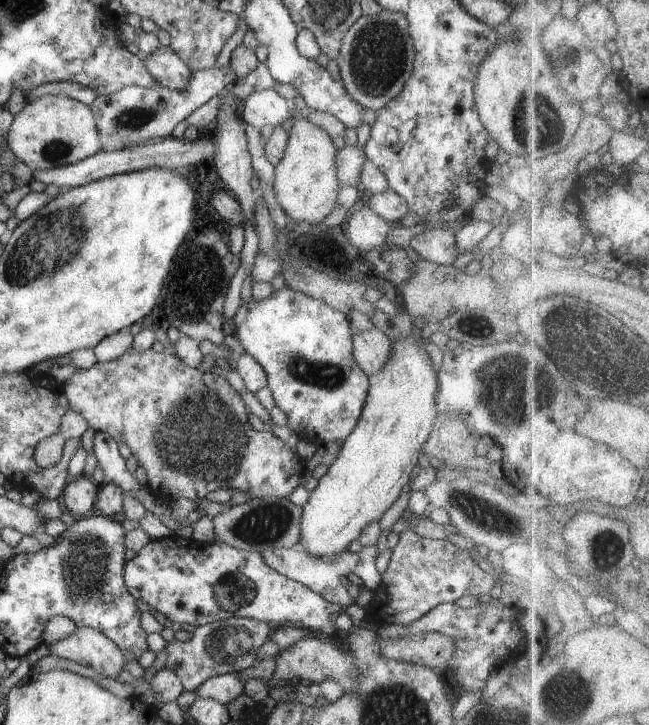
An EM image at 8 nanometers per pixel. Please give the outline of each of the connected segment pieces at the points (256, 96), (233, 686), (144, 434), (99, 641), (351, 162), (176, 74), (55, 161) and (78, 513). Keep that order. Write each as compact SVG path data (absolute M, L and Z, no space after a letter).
M273 89L256 90L241 105L241 116L249 126L262 129L279 126L288 120L299 118L294 103Z
M227 673L206 680L197 690L200 698L216 700L221 704L230 704L245 690L244 680L238 678L238 674Z
M130 348L124 352L123 356L116 358L109 362L97 362L90 369L78 369L66 382L62 384L62 394L66 396L69 402L69 411L78 412L86 420L86 423L90 428L93 428L96 432L102 432L108 434L111 438L114 438L116 442L126 444L132 455L138 460L138 466L142 466L146 472L148 490L154 492L163 492L177 499L189 499L190 501L199 501L206 499L208 494L213 490L220 488L234 488L234 490L244 492L249 499L257 497L277 497L286 498L300 484L300 476L304 472L305 464L303 459L299 457L297 452L290 450L288 446L274 436L270 431L257 432L250 425L248 420L249 411L246 409L244 400L240 398L240 394L227 382L224 377L216 375L212 372L202 372L199 368L190 368L186 366L182 360L180 360L173 352L170 354L166 351L154 352L149 349L146 351L134 350Z
M77 626L74 634L47 647L52 655L89 666L98 675L113 679L122 672L127 662L122 650L110 638L84 626Z
M344 146L336 154L336 168L338 168L338 181L340 187L352 186L360 188L362 168L366 162L364 146Z
M161 46L152 56L144 58L144 66L161 86L184 90L190 84L192 70L180 60L170 46Z
M62 94L28 100L24 109L15 115L6 143L14 157L33 170L72 165L103 150L92 108Z
M85 475L71 477L68 486L64 488L60 503L72 517L82 517L94 508L99 488L100 486Z

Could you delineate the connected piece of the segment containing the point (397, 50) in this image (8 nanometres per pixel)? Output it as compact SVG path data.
M380 10L375 16L360 16L344 34L338 54L341 82L348 96L367 110L382 110L406 86L416 58L414 40L408 33L408 16L402 12Z

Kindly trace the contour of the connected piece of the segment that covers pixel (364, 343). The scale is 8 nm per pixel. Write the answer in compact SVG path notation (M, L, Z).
M370 328L362 334L351 335L356 364L367 376L378 374L388 362L388 356L392 352L392 341L376 328Z

